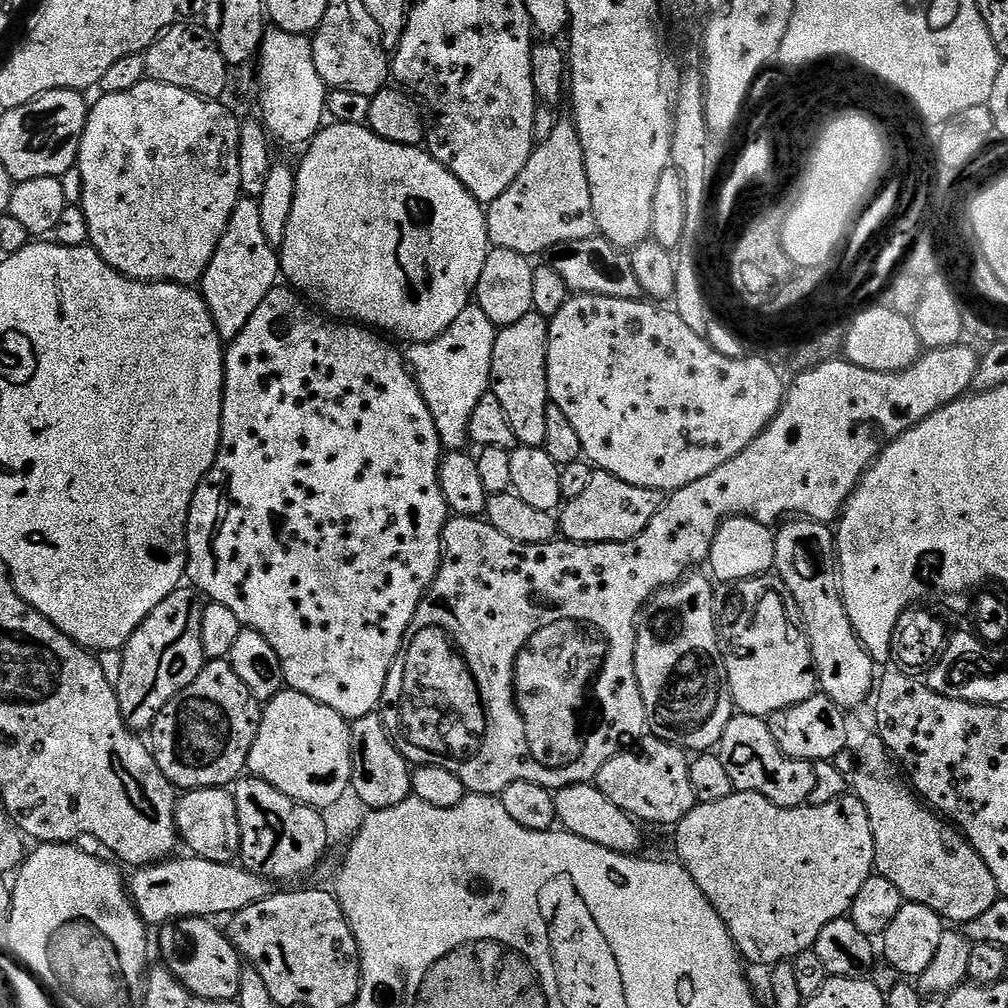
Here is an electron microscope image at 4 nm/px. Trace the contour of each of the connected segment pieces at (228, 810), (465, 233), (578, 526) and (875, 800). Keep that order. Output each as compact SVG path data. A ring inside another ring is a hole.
M193 788L176 801L176 831L191 855L230 864L240 858L240 827L235 795L228 788Z
M363 123L331 124L321 128L311 144L303 149L304 157L300 160L300 168L295 169L294 206L290 209L290 222L286 222L286 238L282 238L278 245L283 279L305 301L311 302L321 313L329 317L339 318L344 322L355 322L389 337L397 336L392 338L397 341L404 340L405 345L430 342L441 336L450 326L450 322L454 322L454 318L458 318L458 314L462 314L462 310L466 310L466 306L473 303L478 278L482 278L482 266L486 266L486 258L490 251L485 205L476 200L474 194L470 194L470 190L466 190L466 186L462 186L462 182L458 182L458 178L454 178L454 174L450 174L450 170L446 170L446 166L442 166L442 162L435 160L423 147L390 142L374 134L372 129Z
M596 470L585 492L563 505L558 516L558 532L563 539L572 540L576 544L617 544L635 540L642 530L646 530L646 526L650 526L650 518L658 514L665 499L663 492L630 486L630 482L622 482L609 472Z
M871 734L855 749L856 769L850 777L850 788L870 814L870 830L874 834L875 871L894 882L905 901L930 906L941 920L963 926L978 914L986 914L998 898L994 874L982 862L972 845L947 819L941 818L925 804L902 778L886 742Z

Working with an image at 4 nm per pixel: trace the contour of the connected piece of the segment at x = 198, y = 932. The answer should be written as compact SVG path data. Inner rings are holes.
M191 916L185 920L173 920L161 927L160 932L160 956L163 967L168 969L170 974L174 974L174 978L178 978L178 982L182 982L182 986L186 986L186 990L190 990L198 998L206 998L207 1000L227 1000L235 1001L240 995L240 987L242 986L242 957L231 940L223 931L220 932L215 928L213 921L208 918Z

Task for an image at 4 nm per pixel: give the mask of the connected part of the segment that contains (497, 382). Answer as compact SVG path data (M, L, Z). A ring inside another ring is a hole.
M533 311L526 314L526 318L518 318L514 326L499 329L490 362L490 378L492 379L490 391L494 394L494 398L498 398L502 411L506 413L510 430L514 430L517 445L525 448L543 448L546 442L546 410L550 403L548 398L548 322L549 317Z

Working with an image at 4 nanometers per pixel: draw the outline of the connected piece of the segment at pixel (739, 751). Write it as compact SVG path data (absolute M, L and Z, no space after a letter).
M733 715L720 739L718 755L722 758L722 766L726 766L726 775L735 791L762 794L762 798L770 798L770 802L780 808L807 805L810 790L814 790L812 761L784 756L782 750L778 750L778 742L774 742L768 721L763 716Z

